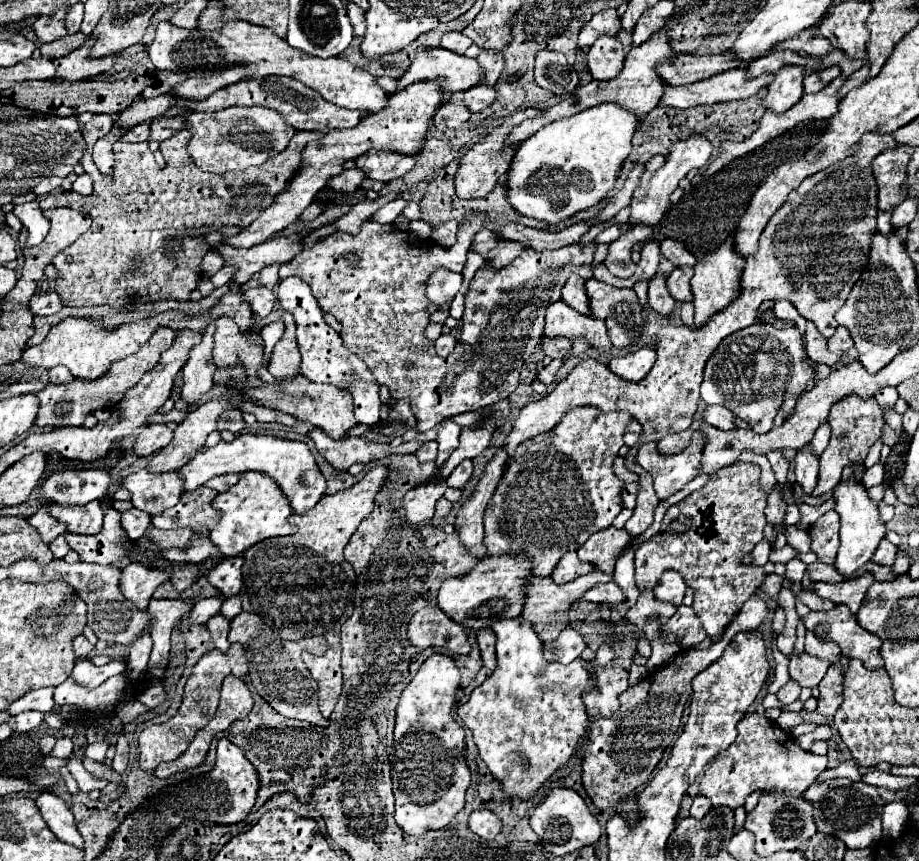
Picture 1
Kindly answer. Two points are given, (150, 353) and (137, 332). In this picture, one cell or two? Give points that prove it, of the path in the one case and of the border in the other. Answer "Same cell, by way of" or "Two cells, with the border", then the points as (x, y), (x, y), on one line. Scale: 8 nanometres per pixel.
Two cells, with the border (123, 361), (126, 357), (137, 353), (142, 348), (142, 345), (145, 345), (150, 340), (150, 337), (157, 333), (158, 329), (167, 328)

